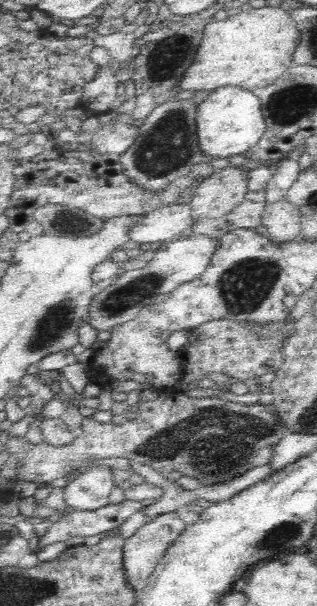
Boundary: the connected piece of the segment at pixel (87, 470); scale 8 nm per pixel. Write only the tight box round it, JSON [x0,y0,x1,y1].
[63,463,115,512]

